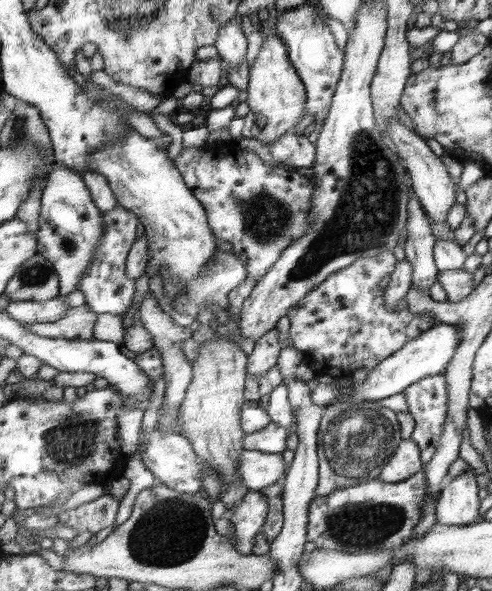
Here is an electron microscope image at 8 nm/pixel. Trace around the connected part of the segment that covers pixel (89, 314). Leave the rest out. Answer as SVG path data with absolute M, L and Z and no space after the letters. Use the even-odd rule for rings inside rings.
M85 303L82 306L69 307L66 316L50 323L24 323L26 330L36 336L46 338L63 338L66 340L94 339L94 324L97 313L92 312Z

